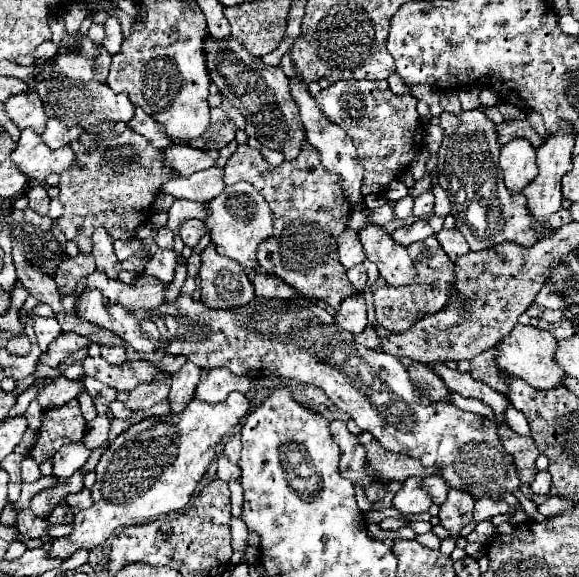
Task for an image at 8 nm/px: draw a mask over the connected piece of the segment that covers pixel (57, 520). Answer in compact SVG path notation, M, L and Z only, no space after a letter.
M58 504L58 506L52 510L52 514L48 516L48 522L50 522L50 524L62 524L62 522L66 520L66 516L68 516L68 510L70 510L70 506Z

